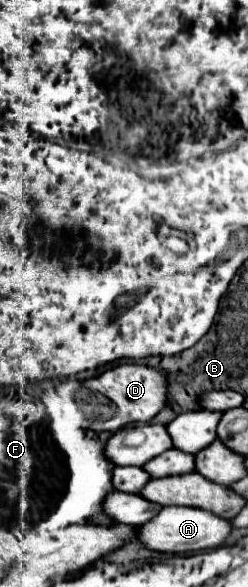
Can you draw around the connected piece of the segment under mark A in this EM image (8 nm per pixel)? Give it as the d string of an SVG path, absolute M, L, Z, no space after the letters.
M167 506L149 522L135 528L135 540L141 542L147 550L165 552L165 554L185 554L185 552L199 552L223 546L225 538L231 532L229 520L217 518L211 512L199 508L183 508L183 506Z

